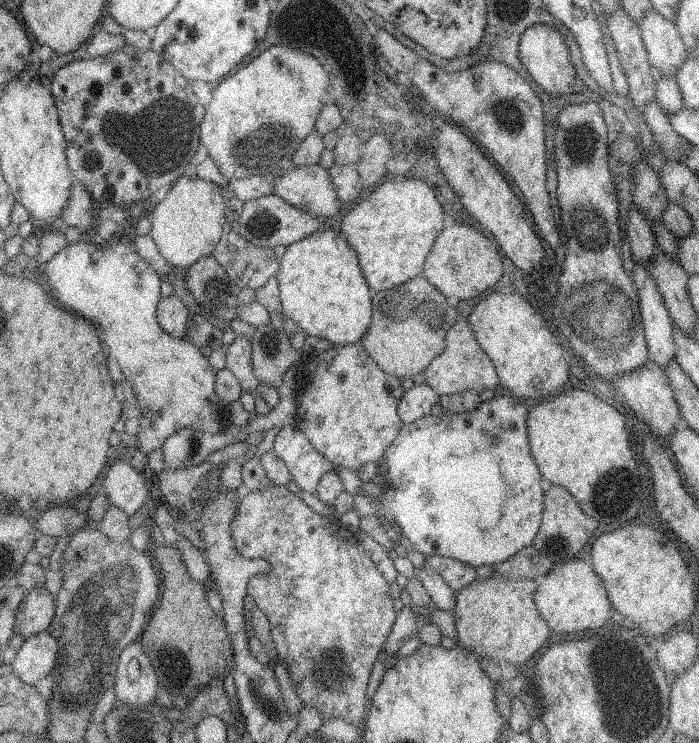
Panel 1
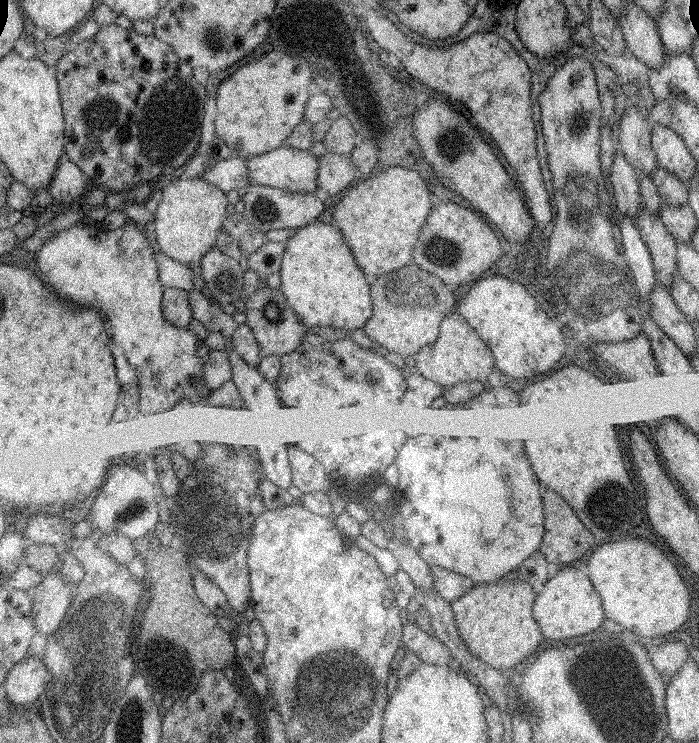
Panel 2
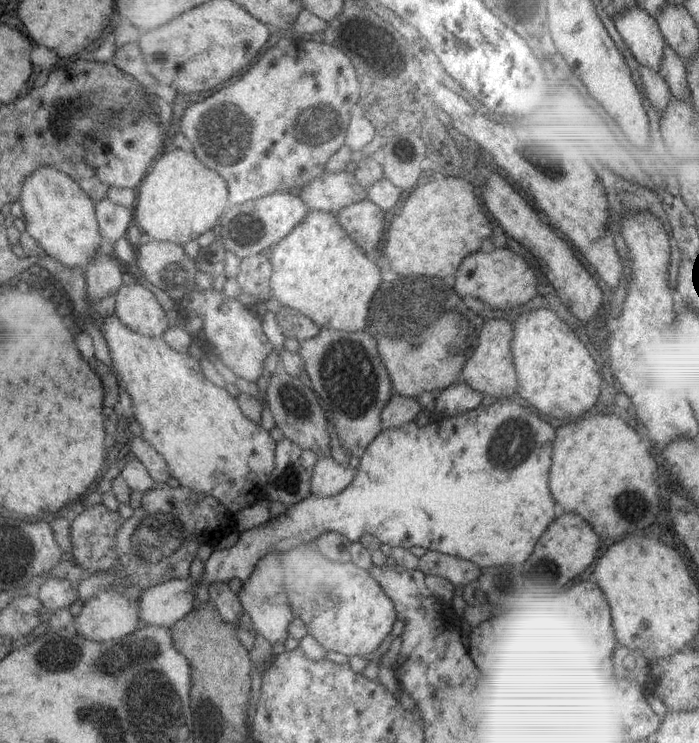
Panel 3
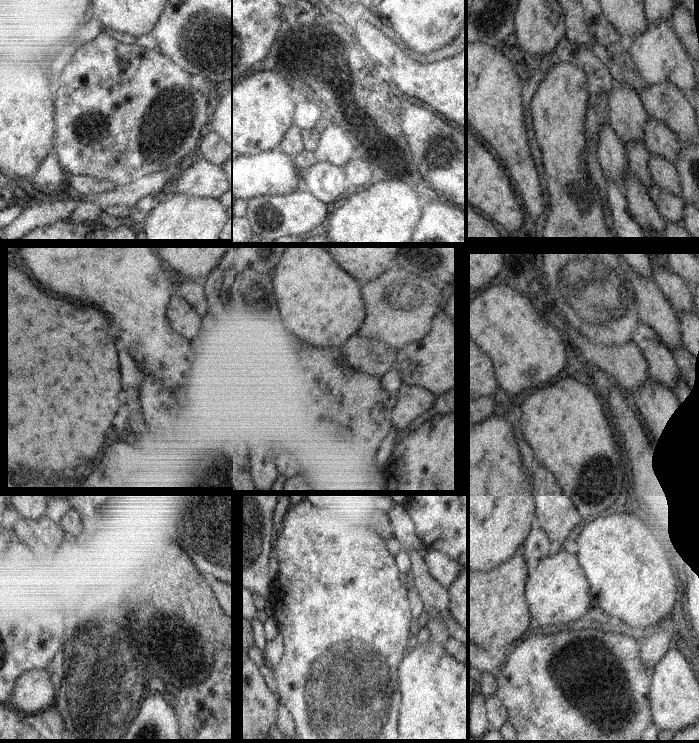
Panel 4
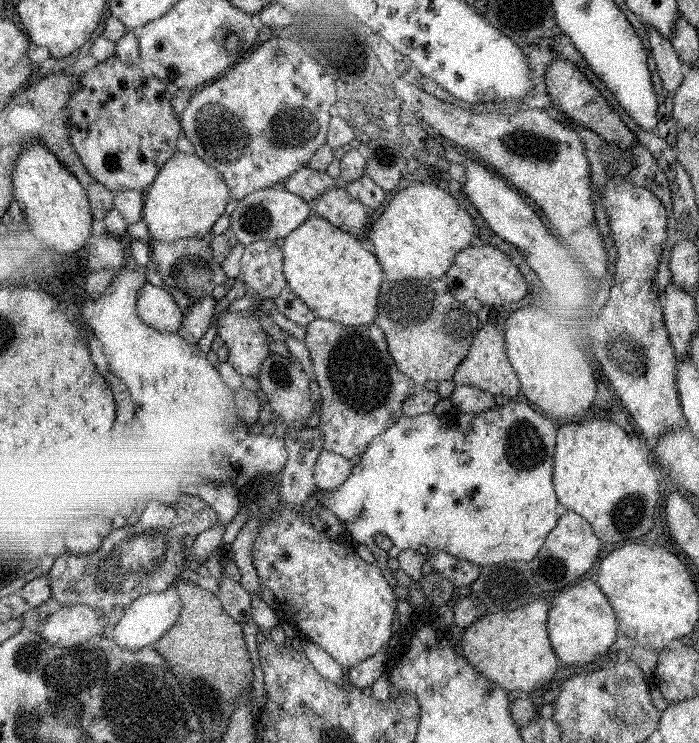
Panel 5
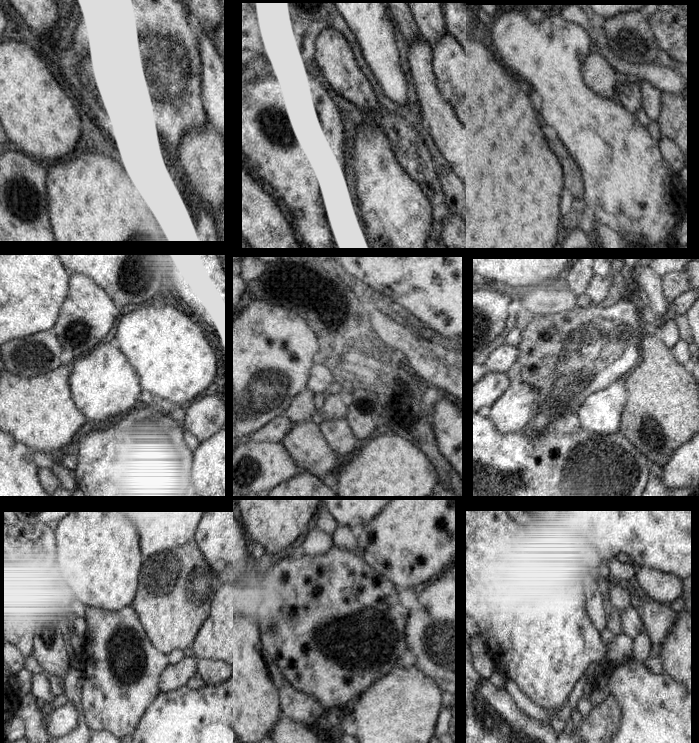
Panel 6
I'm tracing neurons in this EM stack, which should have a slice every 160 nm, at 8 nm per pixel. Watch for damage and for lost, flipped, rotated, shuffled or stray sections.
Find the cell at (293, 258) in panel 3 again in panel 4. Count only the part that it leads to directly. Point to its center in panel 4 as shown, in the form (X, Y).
(320, 301)

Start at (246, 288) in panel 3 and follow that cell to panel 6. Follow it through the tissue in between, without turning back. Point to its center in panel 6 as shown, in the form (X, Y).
(31, 548)

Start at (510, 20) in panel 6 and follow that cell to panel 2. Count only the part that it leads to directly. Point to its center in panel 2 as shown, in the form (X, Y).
(115, 270)

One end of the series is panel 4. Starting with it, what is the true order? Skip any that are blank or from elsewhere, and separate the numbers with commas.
4, 2, 1, 6, 5, 3

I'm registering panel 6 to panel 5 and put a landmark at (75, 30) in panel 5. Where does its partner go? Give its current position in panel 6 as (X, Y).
(295, 528)

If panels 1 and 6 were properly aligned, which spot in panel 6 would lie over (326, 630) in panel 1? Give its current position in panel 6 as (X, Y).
(536, 651)

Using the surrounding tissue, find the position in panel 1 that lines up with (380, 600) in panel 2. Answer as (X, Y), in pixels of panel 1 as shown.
(378, 584)

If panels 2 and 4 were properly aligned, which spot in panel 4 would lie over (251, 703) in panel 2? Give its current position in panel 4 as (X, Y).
(276, 698)

